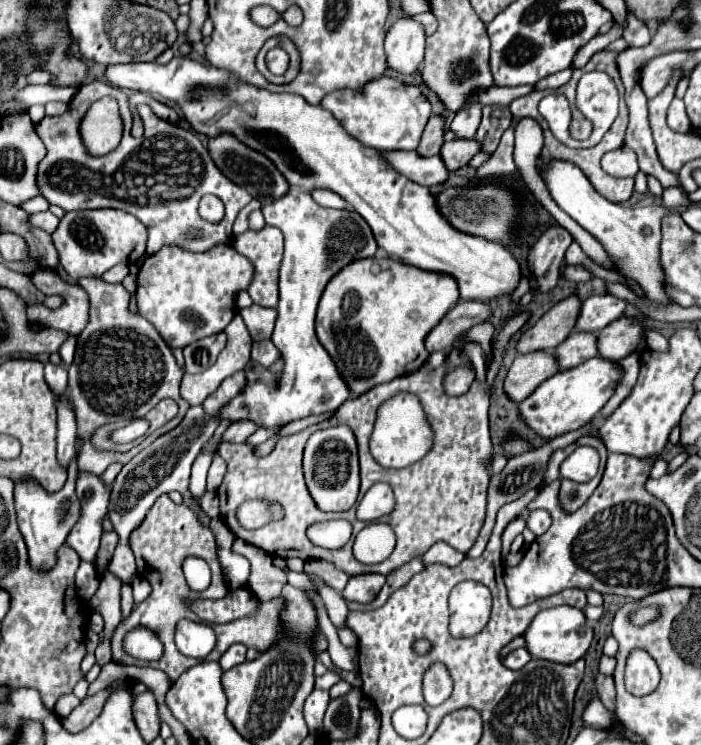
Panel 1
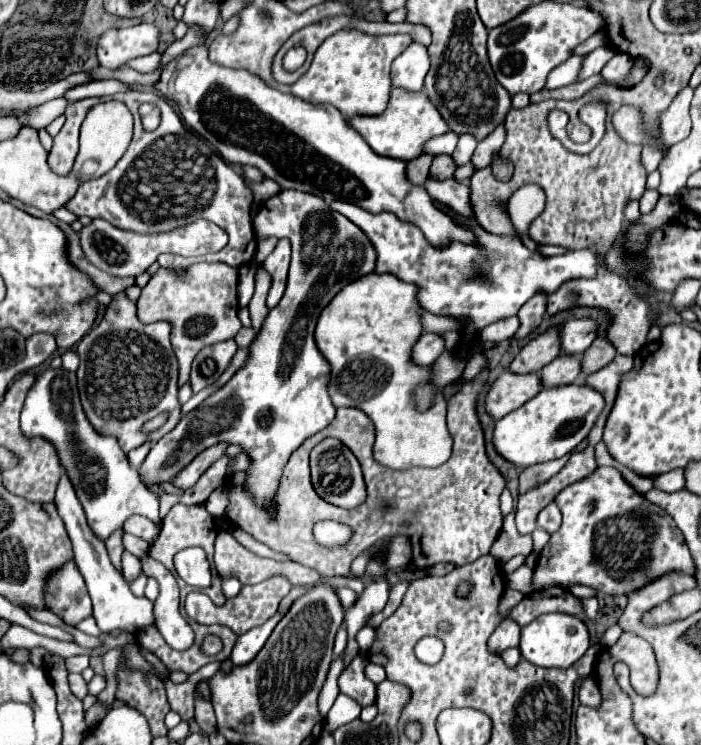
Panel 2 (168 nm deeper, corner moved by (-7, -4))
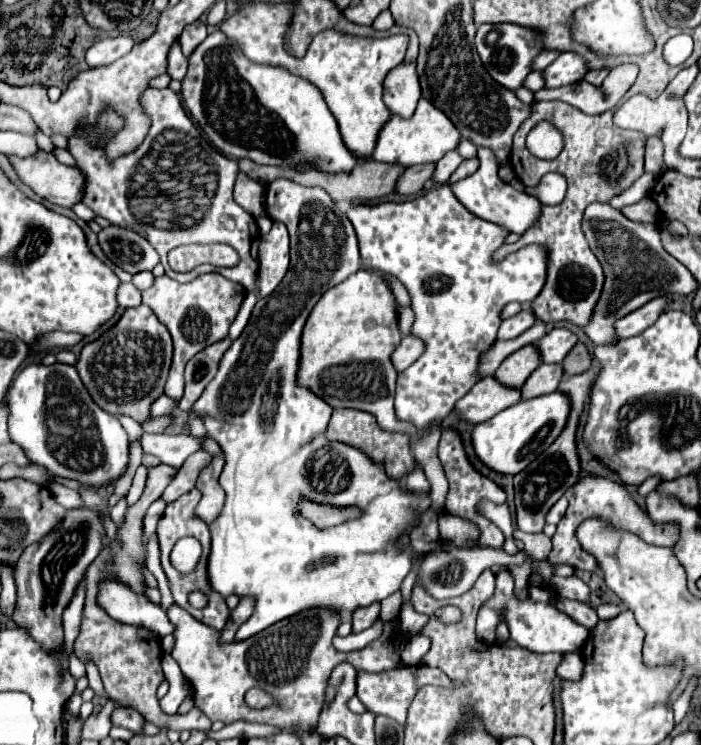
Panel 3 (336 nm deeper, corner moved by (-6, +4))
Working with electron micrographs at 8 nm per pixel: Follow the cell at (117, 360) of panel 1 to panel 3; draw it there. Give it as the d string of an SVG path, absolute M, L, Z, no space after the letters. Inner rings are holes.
M148 306L126 308L120 322L100 336L96 342L84 346L76 370L94 398L94 402L110 412L128 414L136 422L150 416L150 404L164 392L166 376L172 362L172 338L168 328L156 318Z

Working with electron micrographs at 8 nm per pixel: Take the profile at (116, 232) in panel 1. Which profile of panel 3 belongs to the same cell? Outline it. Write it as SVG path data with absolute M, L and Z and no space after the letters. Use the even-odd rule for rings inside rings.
M108 226L98 234L98 242L104 254L122 270L136 274L142 270L152 270L160 260L148 240L138 232L120 226Z

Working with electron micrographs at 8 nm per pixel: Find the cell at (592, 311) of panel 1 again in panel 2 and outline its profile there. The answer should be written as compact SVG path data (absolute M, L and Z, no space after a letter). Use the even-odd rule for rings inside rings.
M593 318L569 320L561 330L561 346L565 354L583 354L597 338L599 326Z

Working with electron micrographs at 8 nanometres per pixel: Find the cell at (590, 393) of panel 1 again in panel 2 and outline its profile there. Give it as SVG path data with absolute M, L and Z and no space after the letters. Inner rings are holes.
M563 384L543 388L535 398L495 424L495 448L501 456L521 468L561 458L571 452L583 438L587 438L603 406L603 394L589 384Z

